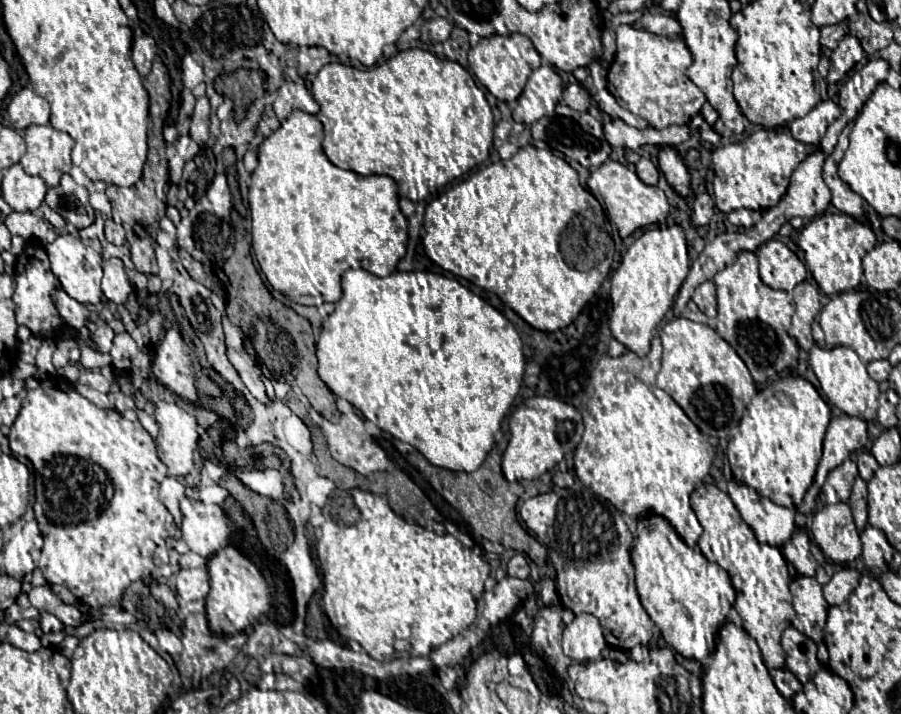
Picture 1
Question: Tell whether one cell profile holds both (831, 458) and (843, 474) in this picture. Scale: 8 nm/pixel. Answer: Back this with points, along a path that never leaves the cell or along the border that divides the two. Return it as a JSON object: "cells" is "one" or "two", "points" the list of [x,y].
{"cells":"two","points":[[819,503],[819,491],[823,487],[830,471],[841,465],[847,458],[854,457]]}

